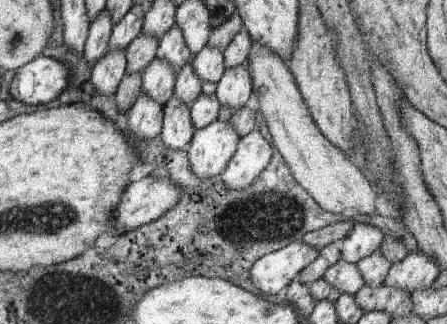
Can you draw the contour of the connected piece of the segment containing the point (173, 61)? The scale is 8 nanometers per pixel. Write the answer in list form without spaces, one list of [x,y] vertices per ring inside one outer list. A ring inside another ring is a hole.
[[[177,23],[161,37],[156,57],[159,57],[161,61],[167,61],[176,74],[179,73],[181,67],[185,67],[189,63],[189,59],[193,58],[191,51],[185,45],[183,31]]]

